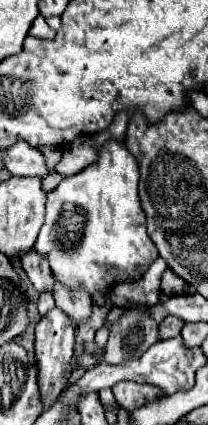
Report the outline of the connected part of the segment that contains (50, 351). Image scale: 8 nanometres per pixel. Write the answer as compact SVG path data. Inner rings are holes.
M54 307L46 317L42 317L36 325L36 365L38 365L38 381L42 385L42 403L44 407L50 407L62 389L68 383L68 377L72 375L70 359L74 355L74 323L64 311Z

